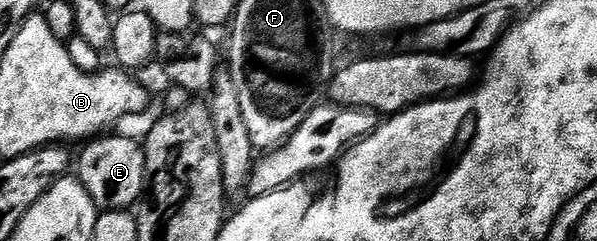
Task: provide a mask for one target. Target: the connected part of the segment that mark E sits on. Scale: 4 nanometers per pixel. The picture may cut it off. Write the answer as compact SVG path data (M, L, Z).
M101 135L98 136L96 139L90 140L88 142L89 145L86 147L85 150L82 151L81 153L81 158L78 159L76 158L75 161L75 173L76 176L79 178L81 186L84 187L84 189L87 191L87 195L91 195L91 199L95 204L97 204L98 210L101 211L108 211L110 209L128 209L132 210L134 206L140 202L144 192L145 192L145 151L142 145L142 142L140 140L137 141L132 141L131 138L129 137L105 137L109 135Z

